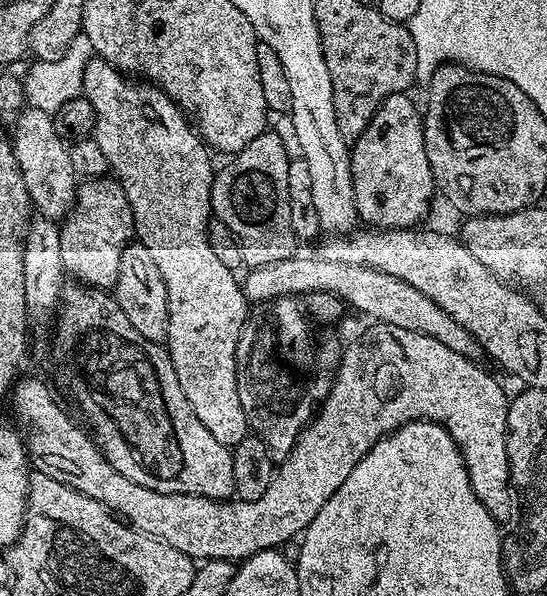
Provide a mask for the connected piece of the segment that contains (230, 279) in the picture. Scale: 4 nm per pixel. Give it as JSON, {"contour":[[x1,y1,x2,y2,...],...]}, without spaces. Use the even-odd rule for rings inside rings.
{"contour":[[100,59,89,61,83,71,83,87,81,91,91,103,91,107,95,107,95,127,93,128,92,140,97,141,99,143,99,151,103,151,103,155,107,155,107,163,109,164,112,176,120,181,123,191,131,203,133,231,136,240,143,247,147,247,148,253,151,254,151,259,155,259,155,267,159,267,159,275,163,275,163,283,167,287,167,303,169,304,169,336,167,338,167,348,171,363,175,367,175,375,179,375,179,387,183,387,183,395,187,395,187,403,191,403,191,411,195,411,195,415,199,415,199,423,203,423,203,427,207,427,207,431,211,431,211,435,215,435,215,439,219,439,219,443,234,447,250,432,249,420,243,411,243,403,239,403,239,391,237,390,237,348,239,347,239,339,241,338,245,321,251,312,251,302,245,296,242,282,237,277,238,274,234,270,223,267,223,263,219,263,219,259,215,256,215,251,211,251,209,226,213,212,211,191,213,190,213,179,215,176,215,164,213,165,212,159,209,158,211,156,211,150,201,140,191,121,189,125,188,119,190,120,190,118,186,116,178,102,172,101,162,89,158,89,152,83,142,83,140,80,130,79,126,74,118,71,111,63]]}

